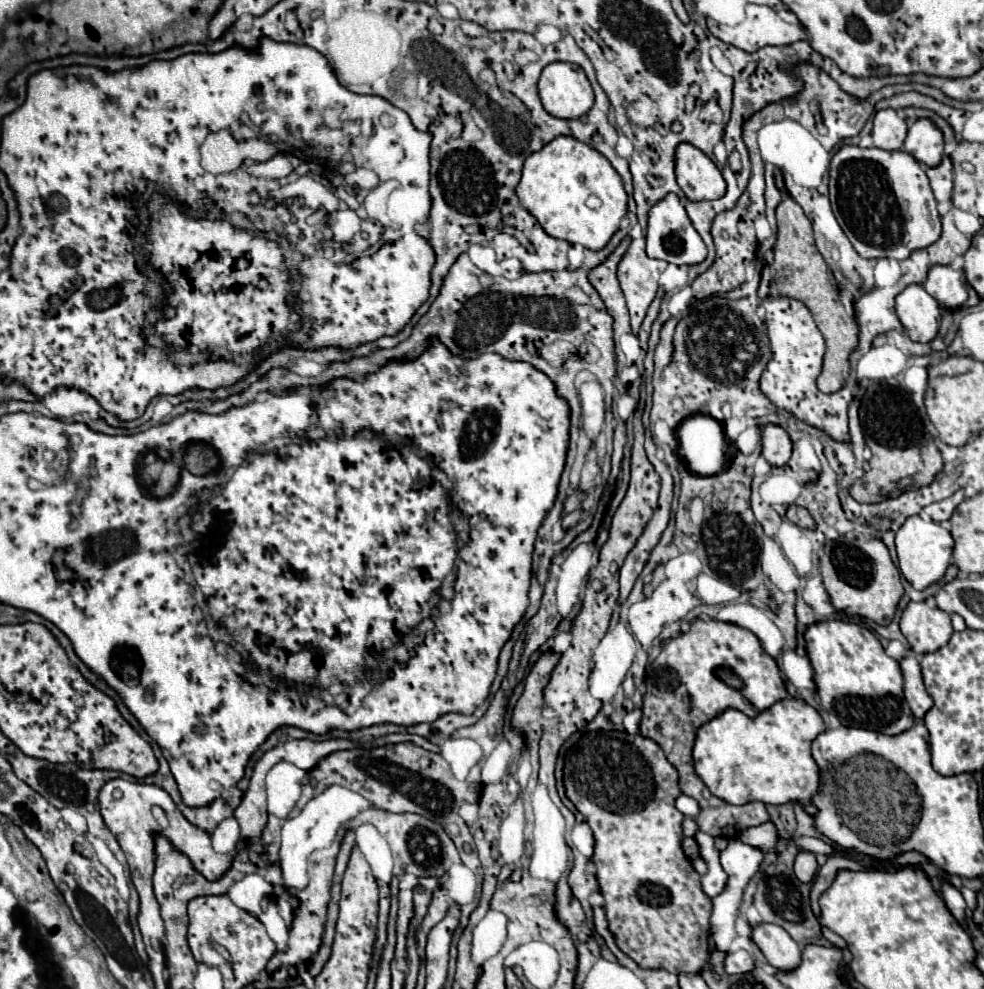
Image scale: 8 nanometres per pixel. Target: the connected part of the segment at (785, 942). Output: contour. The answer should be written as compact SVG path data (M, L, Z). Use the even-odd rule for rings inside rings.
M758 923L752 927L752 941L760 947L768 963L780 971L798 967L800 945L774 923Z

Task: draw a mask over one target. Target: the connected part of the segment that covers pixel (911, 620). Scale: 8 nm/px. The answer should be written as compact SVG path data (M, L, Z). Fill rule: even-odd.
M926 602L908 603L900 619L900 629L918 655L934 653L946 645L952 635L950 615Z

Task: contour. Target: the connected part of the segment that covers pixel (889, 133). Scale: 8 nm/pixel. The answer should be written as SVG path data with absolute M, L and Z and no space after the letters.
M894 109L876 111L874 129L872 129L876 147L886 149L886 151L902 149L906 133L908 133L908 123L898 111L894 111Z

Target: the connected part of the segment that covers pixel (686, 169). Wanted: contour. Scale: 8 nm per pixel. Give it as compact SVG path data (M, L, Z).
M680 143L676 147L676 179L690 201L718 199L726 191L720 169L690 143Z

